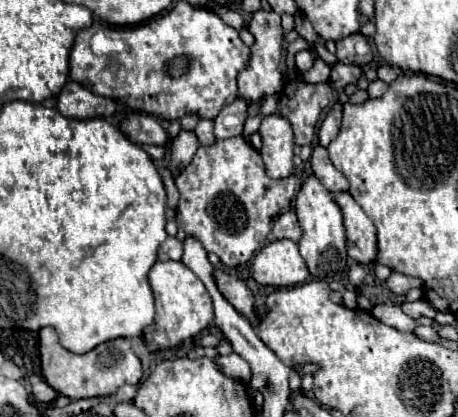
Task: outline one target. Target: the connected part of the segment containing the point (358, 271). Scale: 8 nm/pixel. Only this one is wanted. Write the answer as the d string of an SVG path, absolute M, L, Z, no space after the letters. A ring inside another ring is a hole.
M353 263L351 267L349 267L349 281L355 285L355 287L359 287L361 283L363 283L363 279L365 279L365 269L359 265L359 263Z

